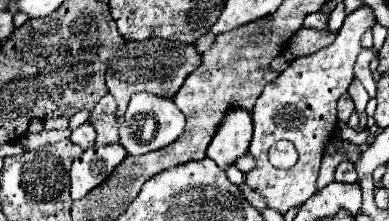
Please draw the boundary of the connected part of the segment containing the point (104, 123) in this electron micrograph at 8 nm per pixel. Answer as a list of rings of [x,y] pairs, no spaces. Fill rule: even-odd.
[[[108,93],[104,95],[104,99],[92,109],[90,113],[90,125],[94,125],[98,137],[96,137],[96,145],[110,145],[110,143],[118,143],[120,135],[120,123],[116,119],[116,101],[114,97]]]

